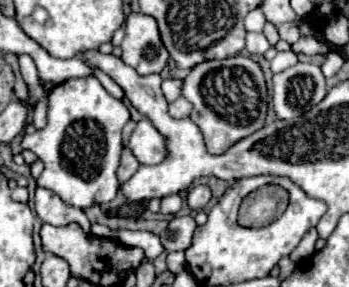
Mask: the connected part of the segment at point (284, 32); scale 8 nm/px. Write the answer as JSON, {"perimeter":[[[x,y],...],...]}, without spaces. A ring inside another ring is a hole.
{"perimeter":[[[278,24],[278,34],[288,44],[294,44],[300,38],[300,32],[298,32],[298,28],[294,24]]]}

